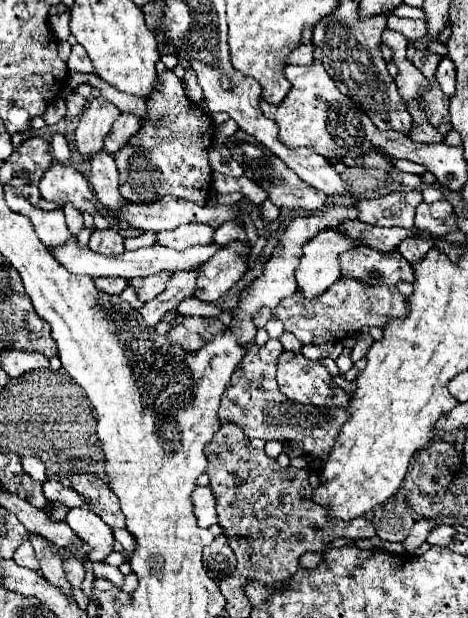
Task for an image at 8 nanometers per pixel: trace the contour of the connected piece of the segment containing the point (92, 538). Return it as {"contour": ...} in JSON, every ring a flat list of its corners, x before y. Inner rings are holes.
{"contour":[[69,509,65,523,79,535,83,537,83,541,87,541,91,545,91,555,87,557,85,564,85,577,83,581,82,591,92,599,92,584,94,581,92,564,97,561,103,561,113,547,113,531,111,527,95,513,85,511,85,509]]}

